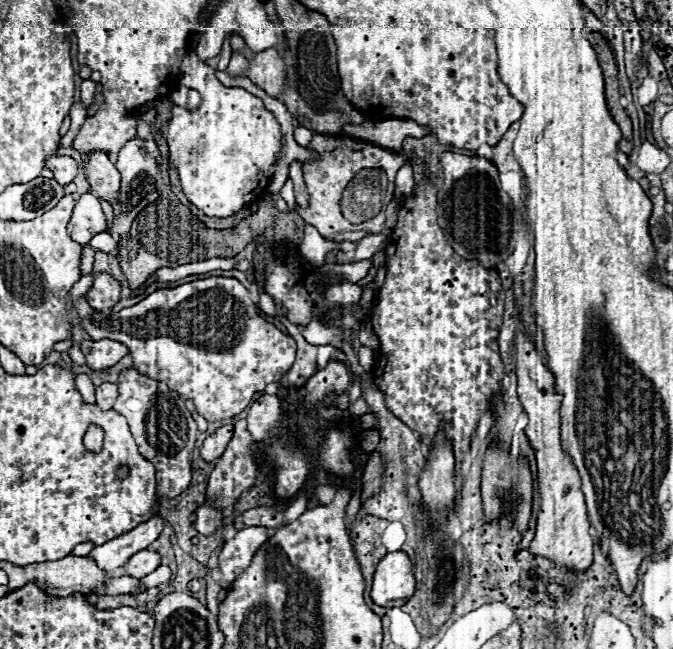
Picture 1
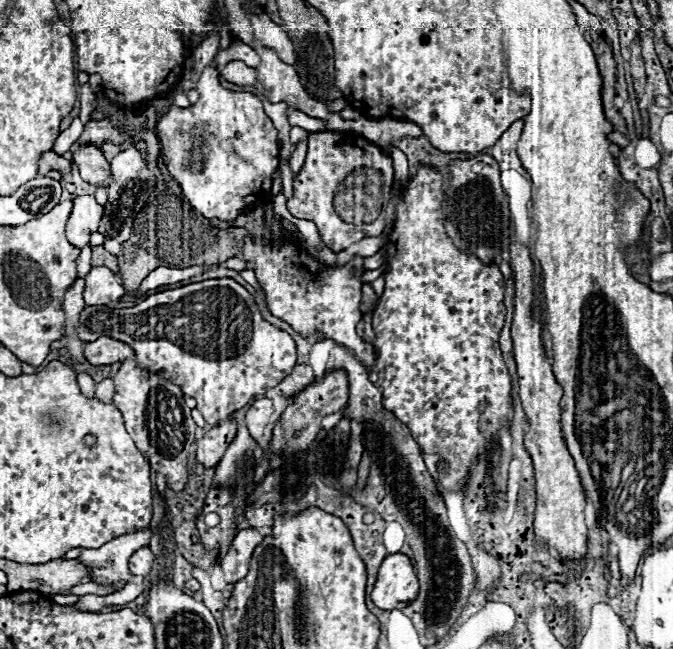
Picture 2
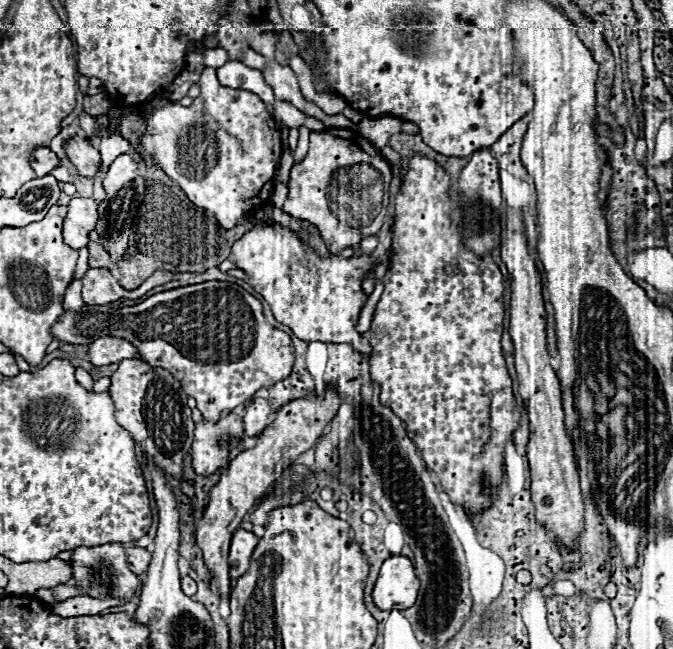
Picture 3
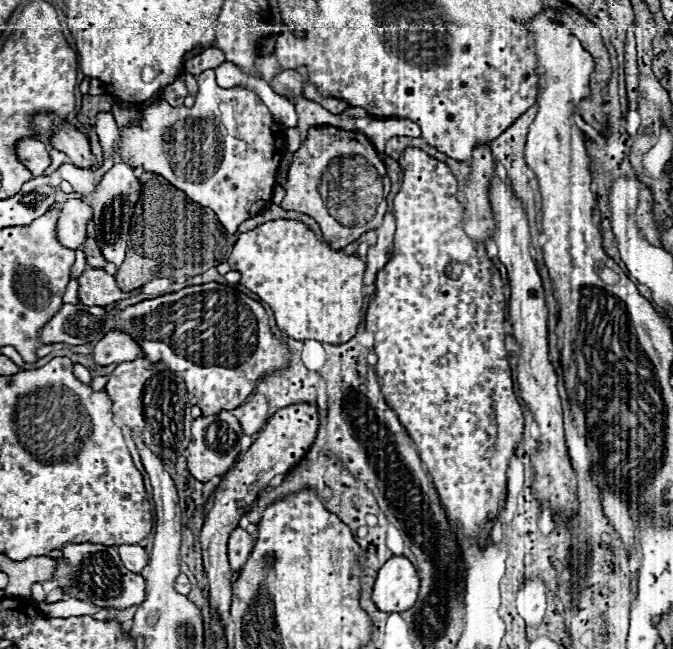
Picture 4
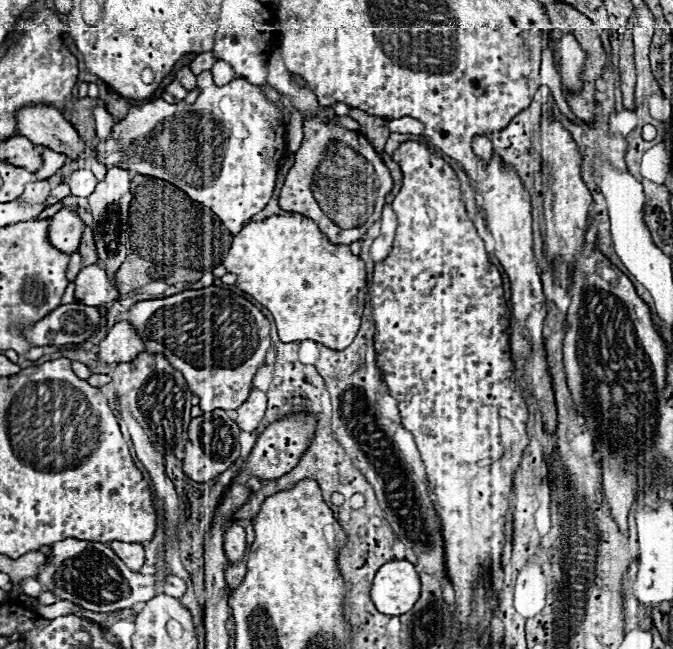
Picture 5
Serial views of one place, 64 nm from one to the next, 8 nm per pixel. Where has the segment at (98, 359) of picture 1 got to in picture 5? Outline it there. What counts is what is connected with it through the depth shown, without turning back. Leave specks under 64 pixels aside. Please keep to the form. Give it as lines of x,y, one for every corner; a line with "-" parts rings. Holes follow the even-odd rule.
116,322
108,336
98,344
98,358
106,364
118,364
124,360
134,360
136,352
144,350
144,340
140,338
138,330
126,322

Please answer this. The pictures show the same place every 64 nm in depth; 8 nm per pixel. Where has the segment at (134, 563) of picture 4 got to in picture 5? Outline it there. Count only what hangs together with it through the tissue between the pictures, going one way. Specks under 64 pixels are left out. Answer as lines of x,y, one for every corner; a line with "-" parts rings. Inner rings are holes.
112,540
110,542
110,548
128,564
128,568
132,568
134,572
138,572
144,564
144,550
142,550
142,544
138,542
118,542
118,540

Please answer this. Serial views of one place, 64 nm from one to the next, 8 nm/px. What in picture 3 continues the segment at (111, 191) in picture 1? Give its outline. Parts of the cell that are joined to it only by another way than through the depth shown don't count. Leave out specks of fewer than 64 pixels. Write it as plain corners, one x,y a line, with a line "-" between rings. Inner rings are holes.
74,136
74,138
66,140
64,150
66,150
68,160
74,164
74,168
76,168
82,176
94,178
96,172
100,172
100,168
102,168
100,152
94,150
86,138

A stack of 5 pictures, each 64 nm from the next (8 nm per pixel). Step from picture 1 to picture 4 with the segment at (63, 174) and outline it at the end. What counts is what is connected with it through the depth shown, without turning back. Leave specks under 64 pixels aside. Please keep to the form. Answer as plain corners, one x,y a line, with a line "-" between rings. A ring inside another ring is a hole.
22,138
16,142
14,152
18,156
18,160
34,174
34,176
42,176
44,168
48,168
50,164
50,156
48,150
44,146
44,142
38,142
34,138

